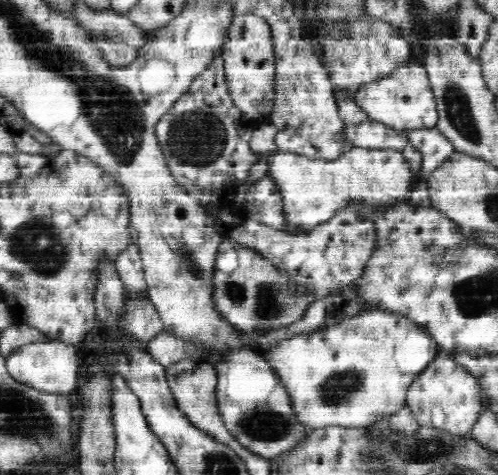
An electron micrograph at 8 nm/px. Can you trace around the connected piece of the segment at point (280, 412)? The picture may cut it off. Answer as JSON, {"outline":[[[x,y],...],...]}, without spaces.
{"outline":[[[248,347],[240,348],[213,367],[217,370],[217,402],[225,426],[239,442],[249,447],[250,451],[266,459],[281,457],[296,451],[306,436],[312,432],[310,427],[304,427],[300,419],[293,415],[289,394],[275,374],[274,366],[264,356]]]}

